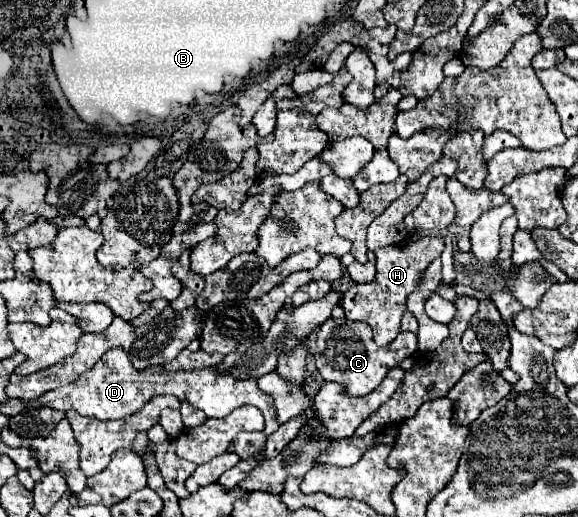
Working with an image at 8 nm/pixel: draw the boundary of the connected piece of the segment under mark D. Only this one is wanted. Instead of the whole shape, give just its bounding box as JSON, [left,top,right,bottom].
[26,349,280,437]

